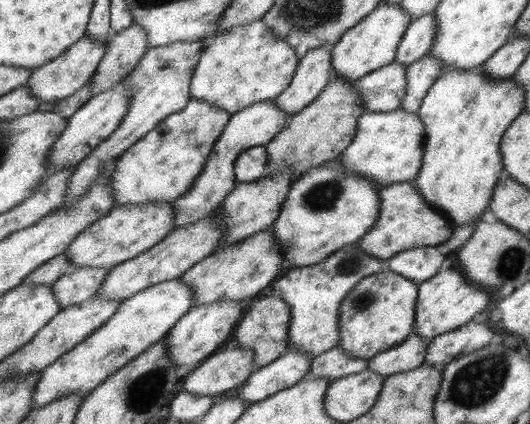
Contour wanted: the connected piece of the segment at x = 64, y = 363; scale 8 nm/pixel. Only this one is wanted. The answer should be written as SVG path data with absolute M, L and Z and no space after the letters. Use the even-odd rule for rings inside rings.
M180 277L156 283L143 291L138 291L129 299L122 300L118 305L118 311L115 311L103 326L42 370L35 384L31 408L43 407L52 403L54 399L70 393L87 397L110 375L133 361L154 343L163 340L178 319L182 318L192 306L192 287L186 285Z

